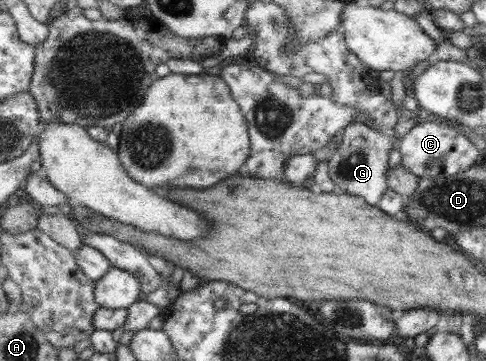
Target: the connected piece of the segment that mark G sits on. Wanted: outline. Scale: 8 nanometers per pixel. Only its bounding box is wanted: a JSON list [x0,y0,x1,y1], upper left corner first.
[327,122,396,206]

